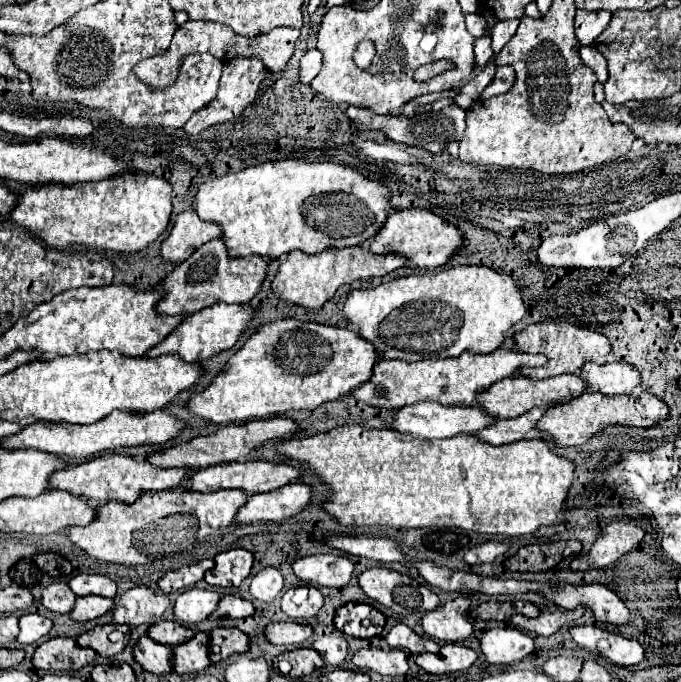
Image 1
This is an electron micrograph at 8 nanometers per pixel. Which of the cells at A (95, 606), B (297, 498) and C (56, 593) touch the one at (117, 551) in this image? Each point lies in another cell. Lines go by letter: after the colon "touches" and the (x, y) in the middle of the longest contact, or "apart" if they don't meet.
A: apart
B: touches (240, 508)
C: apart

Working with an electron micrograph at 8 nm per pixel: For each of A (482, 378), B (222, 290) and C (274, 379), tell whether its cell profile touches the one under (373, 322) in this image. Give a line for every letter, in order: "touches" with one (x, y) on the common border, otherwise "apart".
A: touches (441, 358)
B: apart
C: touches (366, 339)

